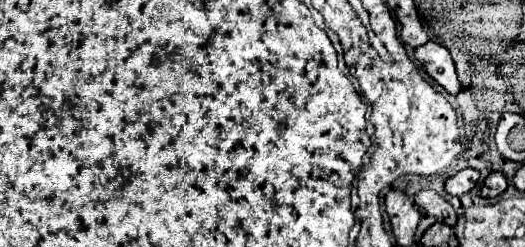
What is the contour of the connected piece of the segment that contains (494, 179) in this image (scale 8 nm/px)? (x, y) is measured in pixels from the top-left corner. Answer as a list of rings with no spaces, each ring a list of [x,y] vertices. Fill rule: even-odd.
[[[491,173],[487,175],[487,179],[481,185],[481,195],[483,197],[497,197],[507,189],[507,181],[503,177],[503,173]]]

